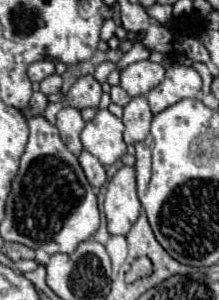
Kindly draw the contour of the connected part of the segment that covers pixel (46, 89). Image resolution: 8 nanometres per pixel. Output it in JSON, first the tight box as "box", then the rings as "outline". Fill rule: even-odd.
{"box":[41,75,61,95],"outline":[[[51,75],[51,77],[41,81],[41,93],[53,95],[53,93],[59,93],[59,91],[61,91],[61,77],[59,75]]]}

